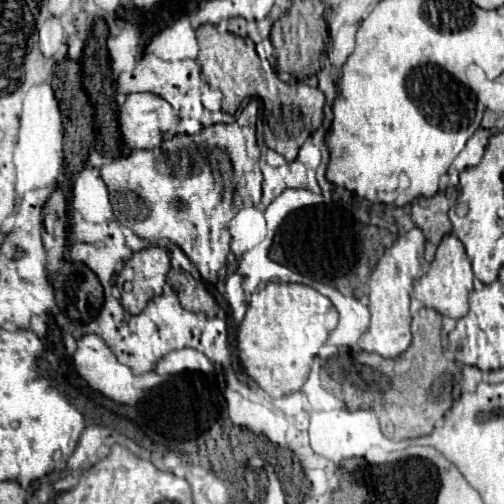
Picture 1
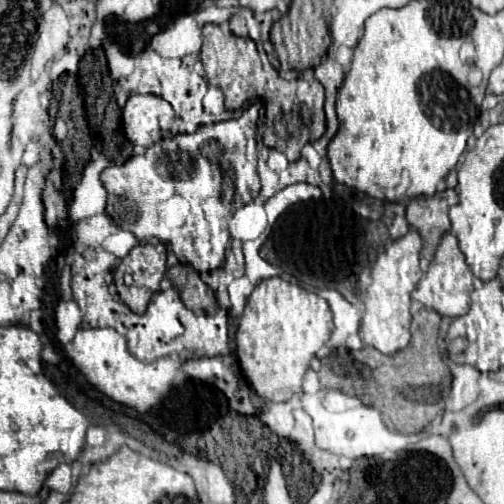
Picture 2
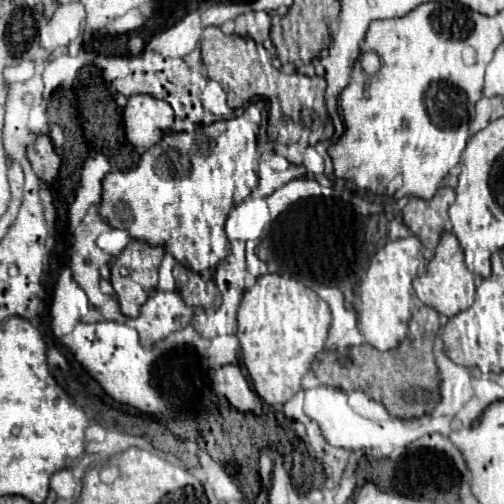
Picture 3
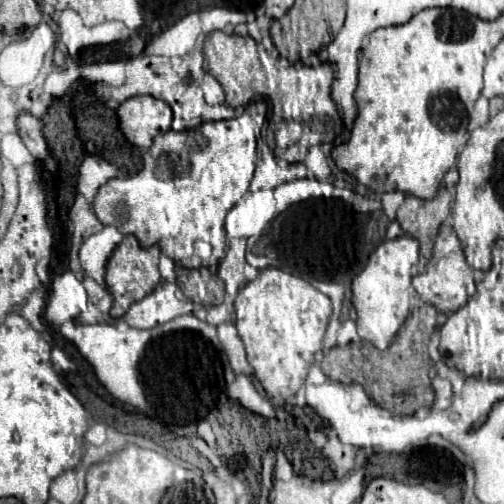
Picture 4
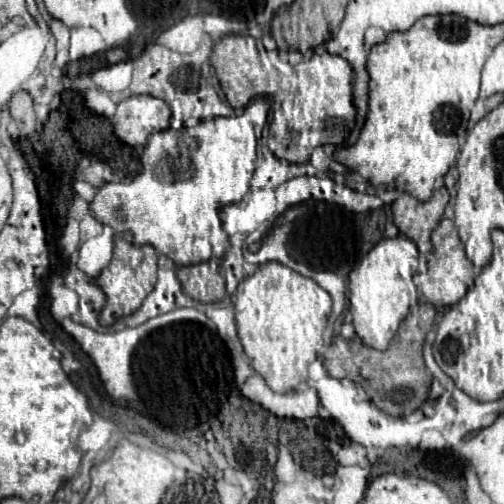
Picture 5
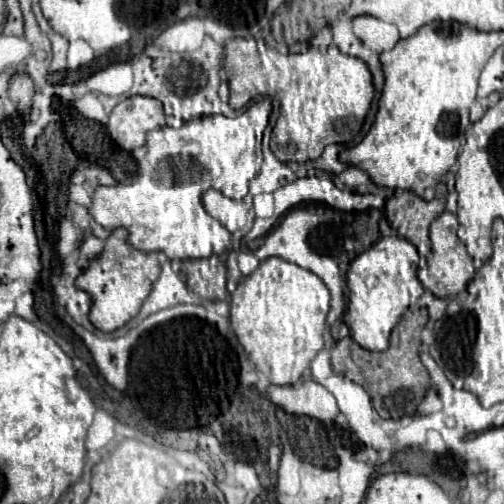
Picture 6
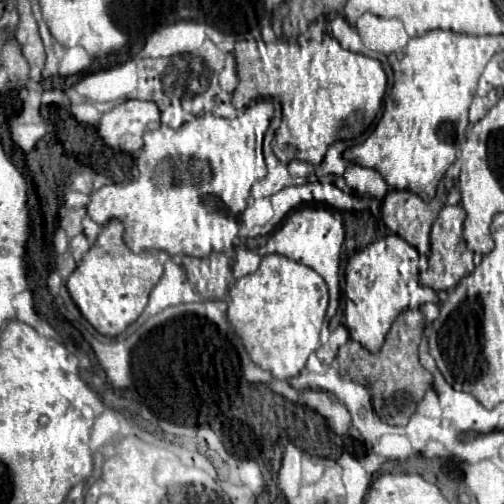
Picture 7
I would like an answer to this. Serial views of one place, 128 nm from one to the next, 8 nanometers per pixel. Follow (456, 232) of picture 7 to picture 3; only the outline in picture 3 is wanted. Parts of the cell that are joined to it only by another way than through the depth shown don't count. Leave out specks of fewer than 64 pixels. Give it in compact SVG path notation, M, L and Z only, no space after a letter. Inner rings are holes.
M444 232L440 238L440 244L436 248L434 258L428 262L426 274L418 276L414 280L414 292L426 306L436 308L440 314L450 318L474 302L475 295L472 295L474 284L472 282L474 282L472 272L468 272L468 268L464 264L464 252L462 252L456 236L452 232Z

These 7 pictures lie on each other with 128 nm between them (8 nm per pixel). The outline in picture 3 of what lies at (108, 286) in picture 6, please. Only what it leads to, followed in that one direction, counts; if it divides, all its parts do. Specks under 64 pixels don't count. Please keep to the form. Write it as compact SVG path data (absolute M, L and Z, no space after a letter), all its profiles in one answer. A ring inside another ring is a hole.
M130 240L130 244L120 252L120 256L114 258L112 262L112 276L110 276L110 282L114 286L114 292L118 296L118 302L120 302L120 310L124 316L138 316L140 312L140 306L146 302L148 294L156 288L158 284L158 266L162 262L162 256L164 256L164 248L156 246L148 246L146 242L140 242L140 240ZM120 268L126 268L128 270L128 276L122 276L120 274Z

